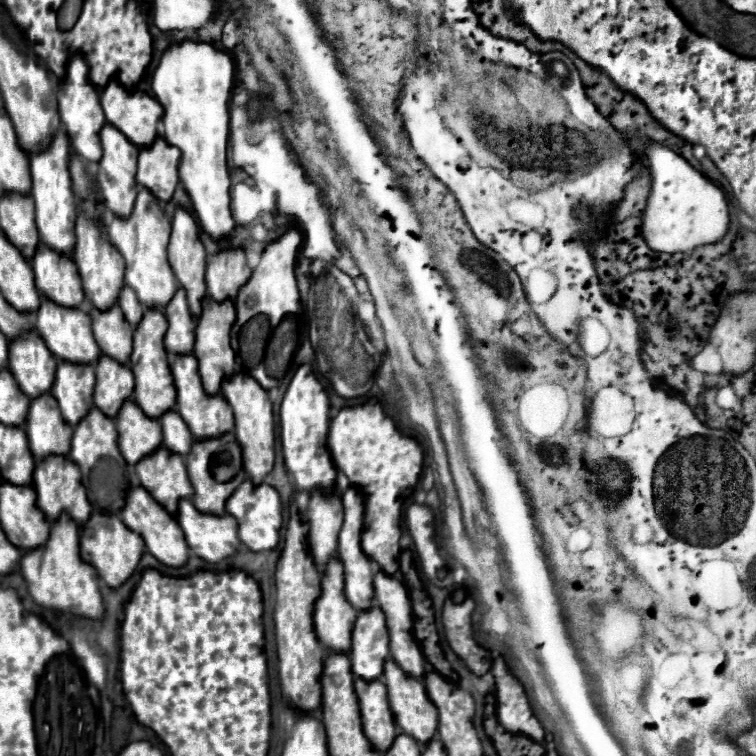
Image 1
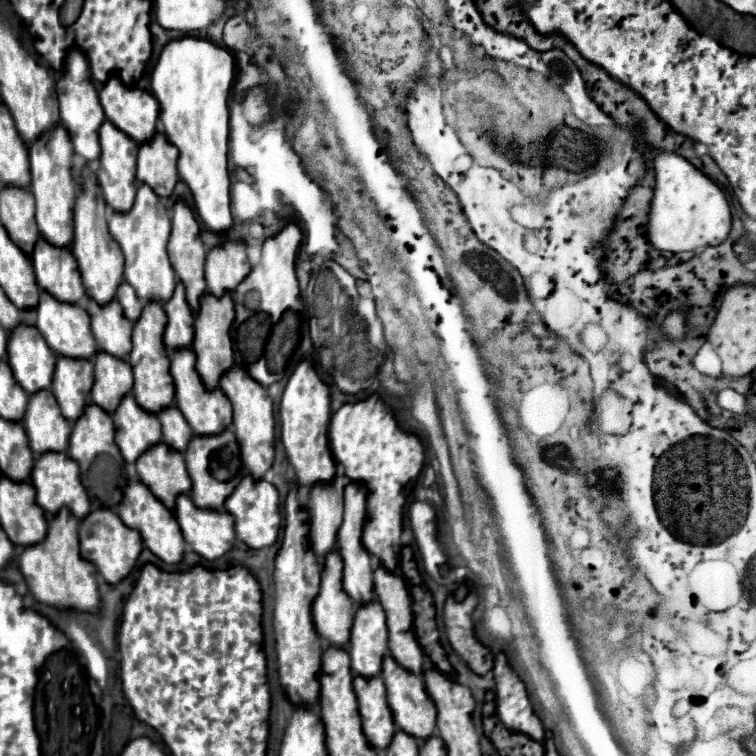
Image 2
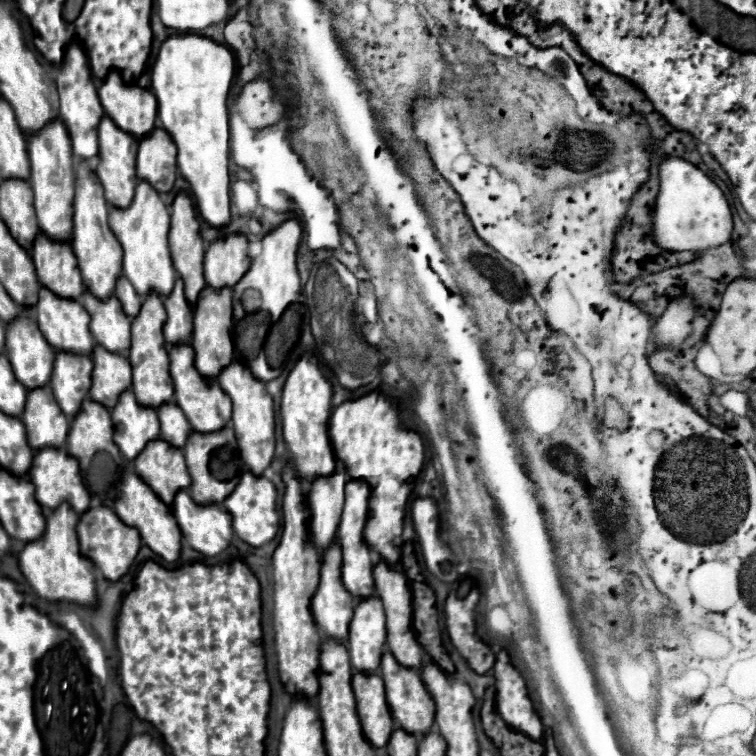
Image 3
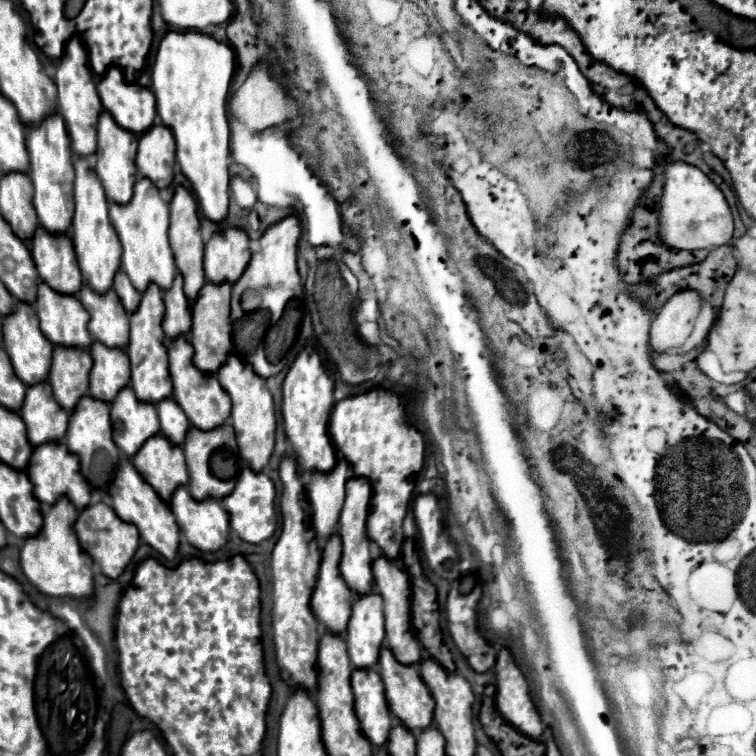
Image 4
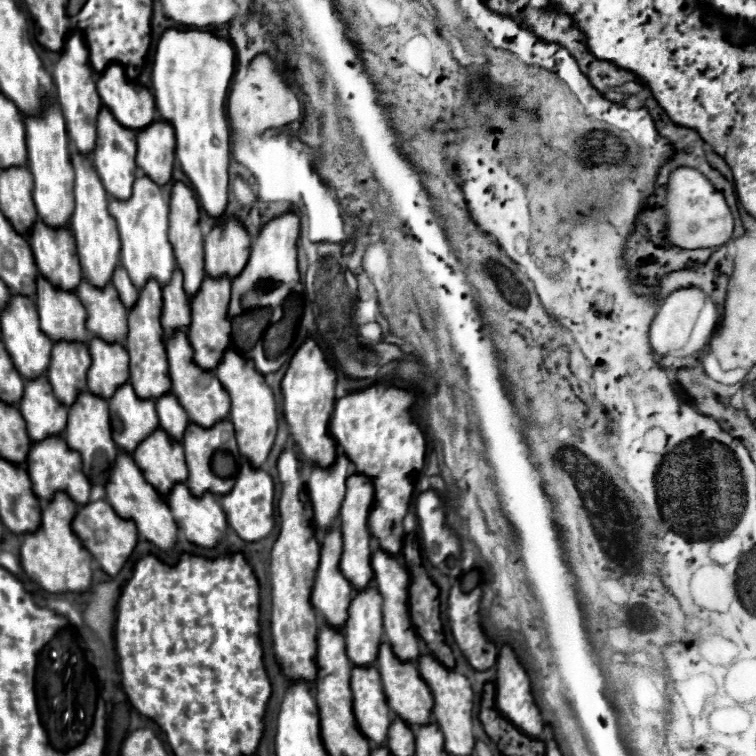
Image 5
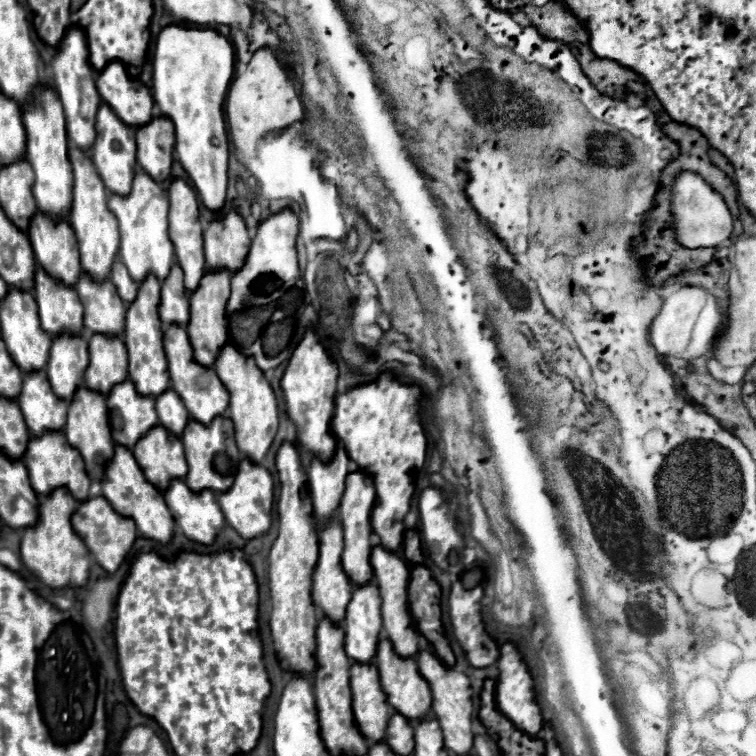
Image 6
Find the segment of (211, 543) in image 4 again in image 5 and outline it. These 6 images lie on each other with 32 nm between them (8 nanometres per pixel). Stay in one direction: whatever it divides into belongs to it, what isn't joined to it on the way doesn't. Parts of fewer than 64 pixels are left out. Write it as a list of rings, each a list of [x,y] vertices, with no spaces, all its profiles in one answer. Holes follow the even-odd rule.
[[[176,484],[172,496],[166,496],[166,504],[190,542],[202,548],[214,548],[226,530],[226,514],[216,496],[192,496],[186,484]]]

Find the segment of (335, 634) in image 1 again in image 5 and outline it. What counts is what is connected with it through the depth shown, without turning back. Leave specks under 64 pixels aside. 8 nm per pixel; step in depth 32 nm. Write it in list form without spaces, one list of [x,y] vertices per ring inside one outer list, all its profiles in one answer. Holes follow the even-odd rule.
[[[332,526],[328,532],[324,532],[322,546],[320,546],[320,564],[318,564],[316,576],[314,576],[312,606],[334,628],[342,628],[344,626],[344,622],[348,618],[348,606],[350,606],[350,602],[354,598],[352,586],[348,584],[348,580],[344,580],[344,574],[340,572],[340,556],[342,556],[342,536],[340,536],[340,528],[338,526]]]

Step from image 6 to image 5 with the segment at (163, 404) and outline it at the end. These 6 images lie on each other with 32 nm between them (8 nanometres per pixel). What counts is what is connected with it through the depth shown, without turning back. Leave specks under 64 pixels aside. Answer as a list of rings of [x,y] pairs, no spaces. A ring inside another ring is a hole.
[[[168,392],[168,396],[164,396],[164,400],[156,400],[156,412],[160,418],[160,426],[174,440],[182,440],[182,434],[188,426],[188,414],[184,412],[184,408],[180,408],[180,402],[176,400],[176,396],[172,392]]]

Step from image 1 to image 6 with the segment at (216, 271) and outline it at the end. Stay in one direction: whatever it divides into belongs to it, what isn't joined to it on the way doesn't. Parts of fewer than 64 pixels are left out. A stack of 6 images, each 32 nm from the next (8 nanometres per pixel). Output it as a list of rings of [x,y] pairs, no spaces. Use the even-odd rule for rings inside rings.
[[[230,208],[222,218],[214,218],[204,232],[206,268],[238,270],[248,254],[250,236],[242,216]]]

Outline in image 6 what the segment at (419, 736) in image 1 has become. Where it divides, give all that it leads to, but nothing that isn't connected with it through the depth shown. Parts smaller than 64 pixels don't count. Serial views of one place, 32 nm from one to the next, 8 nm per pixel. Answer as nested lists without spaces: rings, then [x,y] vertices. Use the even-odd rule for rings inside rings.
[[[382,636],[380,644],[376,648],[376,660],[374,660],[374,664],[378,666],[382,690],[386,692],[388,704],[396,712],[400,712],[402,716],[406,716],[410,722],[422,720],[430,712],[432,694],[430,694],[430,688],[428,688],[428,682],[424,680],[424,676],[420,676],[416,660],[404,660],[402,656],[396,656],[396,652],[392,652],[392,642]]]

